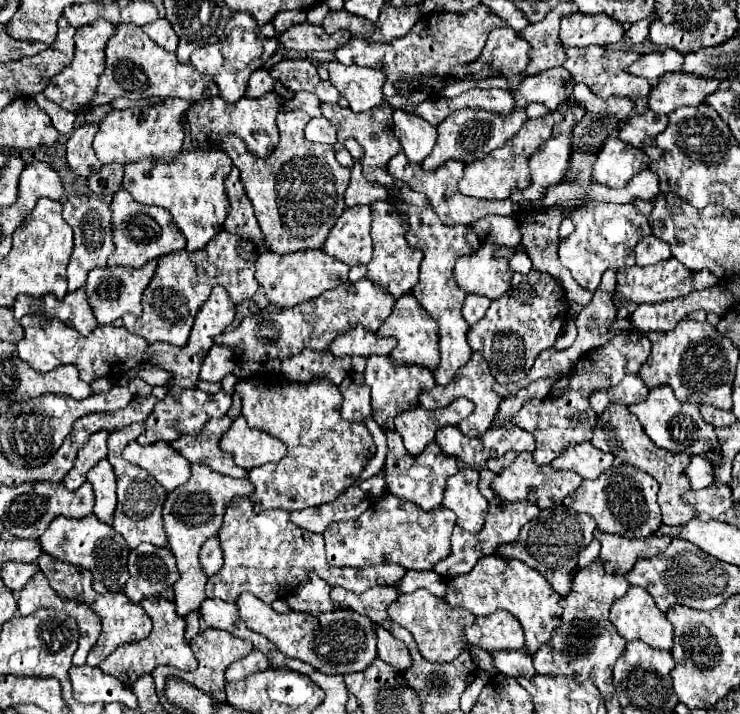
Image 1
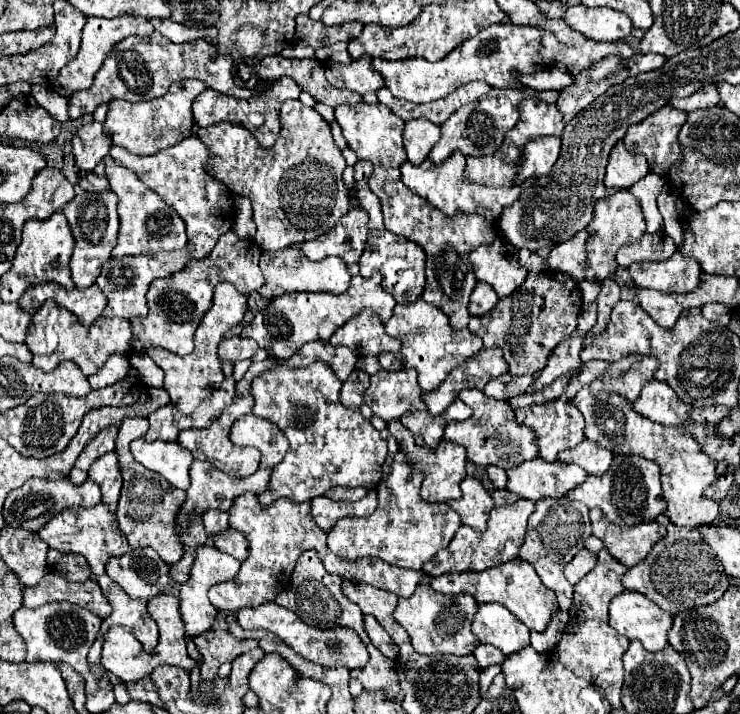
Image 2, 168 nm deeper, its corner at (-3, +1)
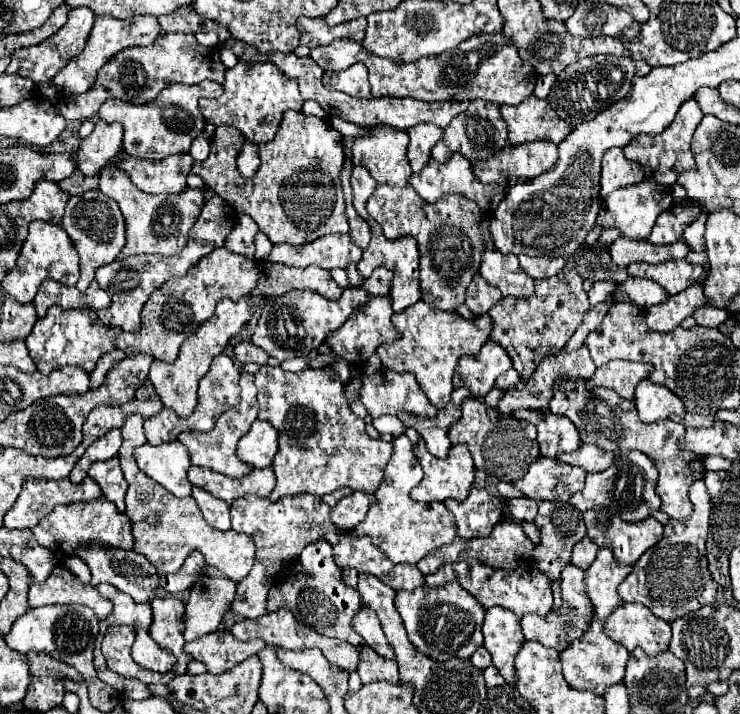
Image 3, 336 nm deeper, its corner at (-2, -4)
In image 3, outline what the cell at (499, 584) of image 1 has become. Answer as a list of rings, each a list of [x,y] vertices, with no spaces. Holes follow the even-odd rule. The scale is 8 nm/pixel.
[[[472,559],[472,561],[464,561],[464,563],[454,563],[450,567],[456,575],[454,579],[462,585],[462,589],[466,589],[470,595],[474,595],[476,601],[482,603],[484,609],[498,605],[498,607],[510,609],[520,619],[528,613],[546,617],[552,609],[550,581],[534,565],[522,565],[522,567],[506,571],[506,569],[492,569],[488,565],[478,563],[476,559]]]

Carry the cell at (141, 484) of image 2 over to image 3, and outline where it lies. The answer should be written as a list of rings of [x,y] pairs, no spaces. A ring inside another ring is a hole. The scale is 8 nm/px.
[[[130,413],[126,417],[122,431],[122,447],[120,447],[120,467],[124,471],[124,477],[128,481],[126,491],[126,515],[132,523],[132,535],[134,535],[134,551],[146,555],[158,569],[158,573],[176,573],[190,551],[200,551],[206,557],[206,563],[212,567],[222,569],[226,577],[232,581],[244,579],[244,575],[254,565],[254,541],[248,535],[242,535],[234,529],[220,531],[202,519],[200,509],[196,507],[196,501],[192,497],[178,499],[170,491],[166,491],[160,483],[150,479],[146,473],[142,473],[134,461],[134,449],[138,445],[146,443],[146,435],[142,429],[144,417]]]

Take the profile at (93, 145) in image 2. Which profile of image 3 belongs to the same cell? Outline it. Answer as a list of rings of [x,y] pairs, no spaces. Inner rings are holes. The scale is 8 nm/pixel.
[[[98,121],[90,137],[80,141],[76,151],[76,165],[84,175],[96,175],[104,165],[118,157],[122,147],[122,125]]]

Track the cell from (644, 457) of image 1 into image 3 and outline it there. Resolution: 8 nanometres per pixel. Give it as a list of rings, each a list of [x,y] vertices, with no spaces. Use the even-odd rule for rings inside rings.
[[[558,379],[554,385],[554,399],[550,401],[550,411],[558,413],[558,415],[566,415],[580,431],[582,443],[592,443],[592,445],[598,445],[600,449],[612,451],[612,453],[638,449],[644,455],[648,455],[660,473],[658,489],[656,489],[656,493],[662,499],[660,509],[674,521],[686,521],[694,511],[694,505],[690,503],[690,497],[688,497],[688,487],[690,487],[690,483],[704,479],[704,475],[706,475],[704,459],[694,453],[682,451],[678,445],[680,437],[686,433],[686,427],[680,423],[674,423],[670,419],[648,425],[638,419],[636,407],[632,401],[616,399],[614,405],[610,405],[606,401],[608,399],[606,399],[606,395],[602,397],[602,389],[588,389],[586,381],[582,381],[582,379],[580,381],[560,381]]]

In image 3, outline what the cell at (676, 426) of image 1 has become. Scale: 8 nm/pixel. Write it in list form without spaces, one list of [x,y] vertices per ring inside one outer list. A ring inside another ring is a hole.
[[[650,379],[638,383],[634,403],[642,423],[654,423],[660,419],[668,419],[670,415],[682,417],[686,413],[682,401],[674,393],[670,393],[662,385],[654,385]]]

